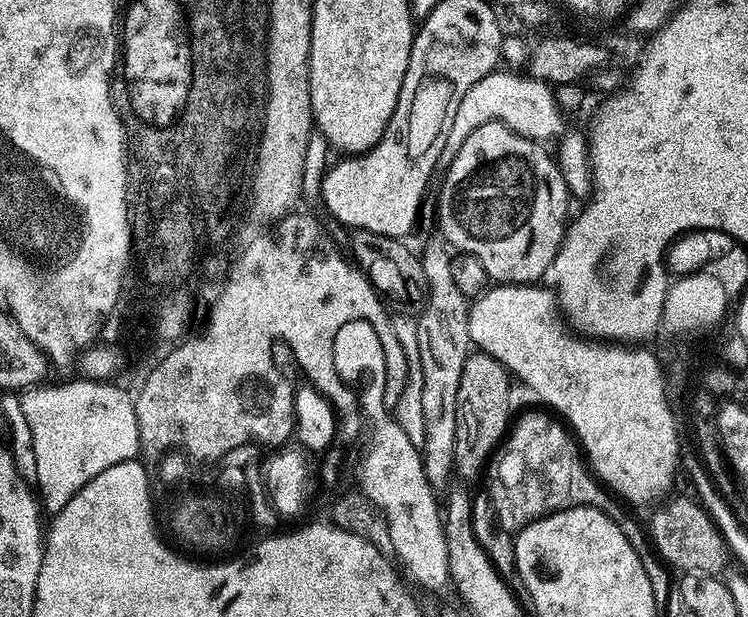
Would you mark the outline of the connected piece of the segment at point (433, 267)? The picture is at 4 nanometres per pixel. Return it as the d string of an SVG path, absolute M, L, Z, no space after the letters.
M435 234L424 244L424 249L419 249L418 255L422 266L424 267L424 273L426 274L426 282L428 283L428 302L424 305L424 311L420 313L418 317L418 323L420 325L416 328L416 348L420 351L420 371L418 376L422 380L422 406L425 412L425 426L426 426L426 438L425 444L422 449L422 455L424 457L424 469L426 470L426 478L434 486L440 486L440 483L447 478L448 475L453 475L454 461L456 458L456 399L458 398L458 382L462 382L462 366L466 366L466 358L470 351L470 345L472 339L468 333L468 310L470 307L469 297L464 296L461 290L458 290L458 285L454 282L452 259L454 257L454 249L451 244L448 243L448 239L443 234Z

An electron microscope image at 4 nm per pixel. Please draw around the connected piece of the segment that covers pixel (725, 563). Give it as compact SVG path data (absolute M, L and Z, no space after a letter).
M676 496L673 500L666 501L652 516L650 540L665 565L673 569L680 568L679 570L684 572L701 572L715 576L729 567L728 546L724 543L724 535L716 529L716 524L708 515L708 511L695 499L692 500Z

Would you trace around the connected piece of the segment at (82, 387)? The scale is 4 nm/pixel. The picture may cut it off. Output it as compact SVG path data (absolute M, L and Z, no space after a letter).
M79 379L58 387L46 386L47 383L41 382L23 389L19 395L22 414L26 416L34 439L34 480L37 480L35 483L43 509L50 514L60 512L86 483L103 470L117 465L120 461L135 459L139 455L136 451L136 422L130 408L134 399L131 391L114 386L115 383L112 382Z

